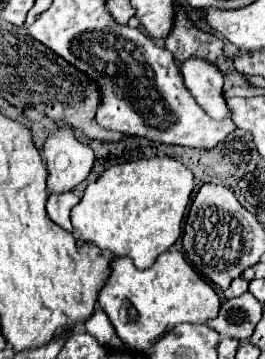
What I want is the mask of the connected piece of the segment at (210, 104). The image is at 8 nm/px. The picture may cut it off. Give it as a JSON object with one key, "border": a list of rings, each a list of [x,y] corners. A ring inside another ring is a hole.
{"border":[[[188,59],[182,63],[180,73],[186,89],[212,119],[222,121],[232,117],[232,111],[222,95],[222,73],[216,65],[204,63],[202,59]]]}

